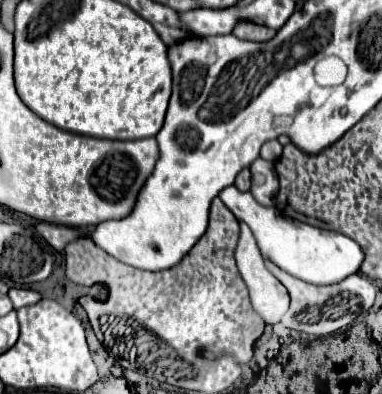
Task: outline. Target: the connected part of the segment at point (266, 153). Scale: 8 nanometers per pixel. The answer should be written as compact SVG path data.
M268 140L261 147L260 157L274 162L280 158L280 152L282 152L282 144L278 140Z

